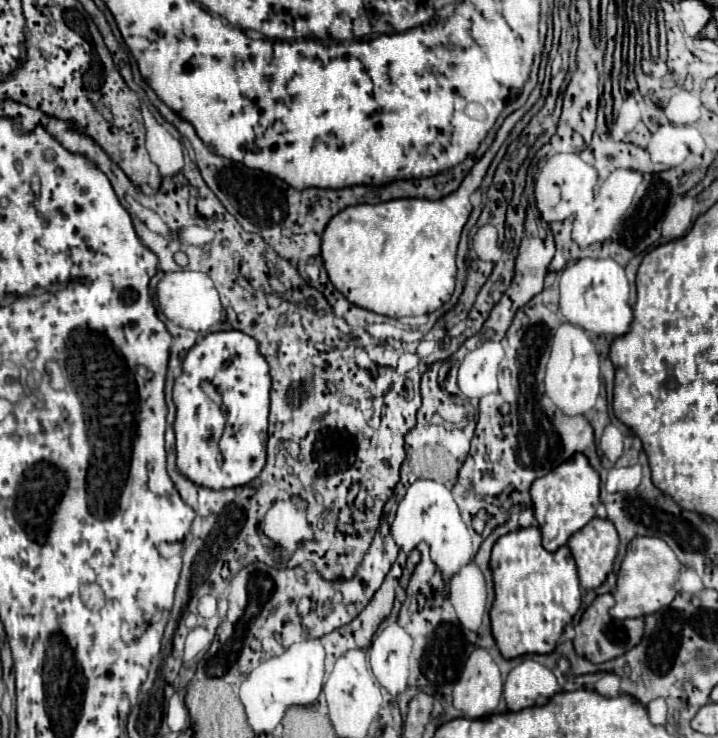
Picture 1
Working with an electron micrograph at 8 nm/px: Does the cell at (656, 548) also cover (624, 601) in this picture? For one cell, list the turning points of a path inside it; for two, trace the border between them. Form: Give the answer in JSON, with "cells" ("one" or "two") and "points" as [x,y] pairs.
{"cells":"one","points":[[649,583]]}

